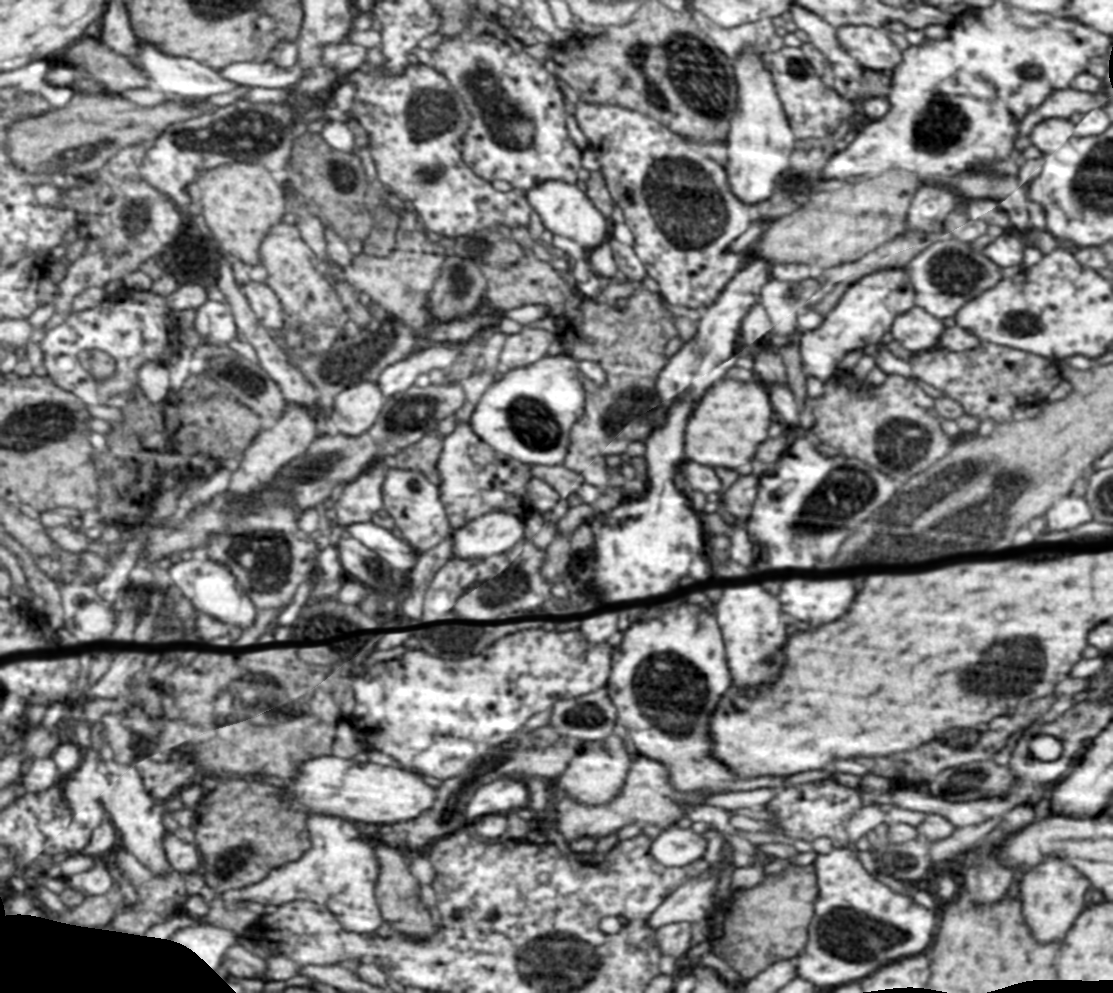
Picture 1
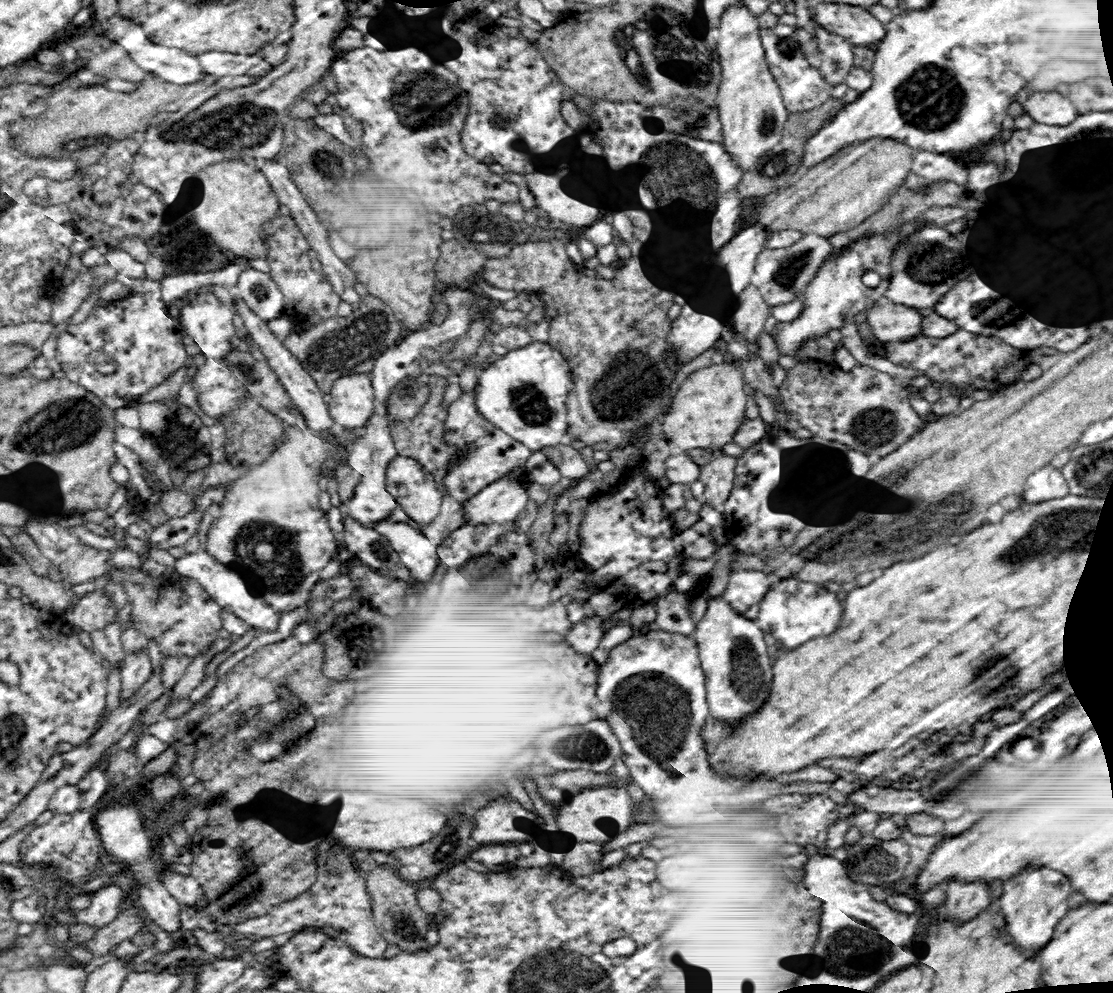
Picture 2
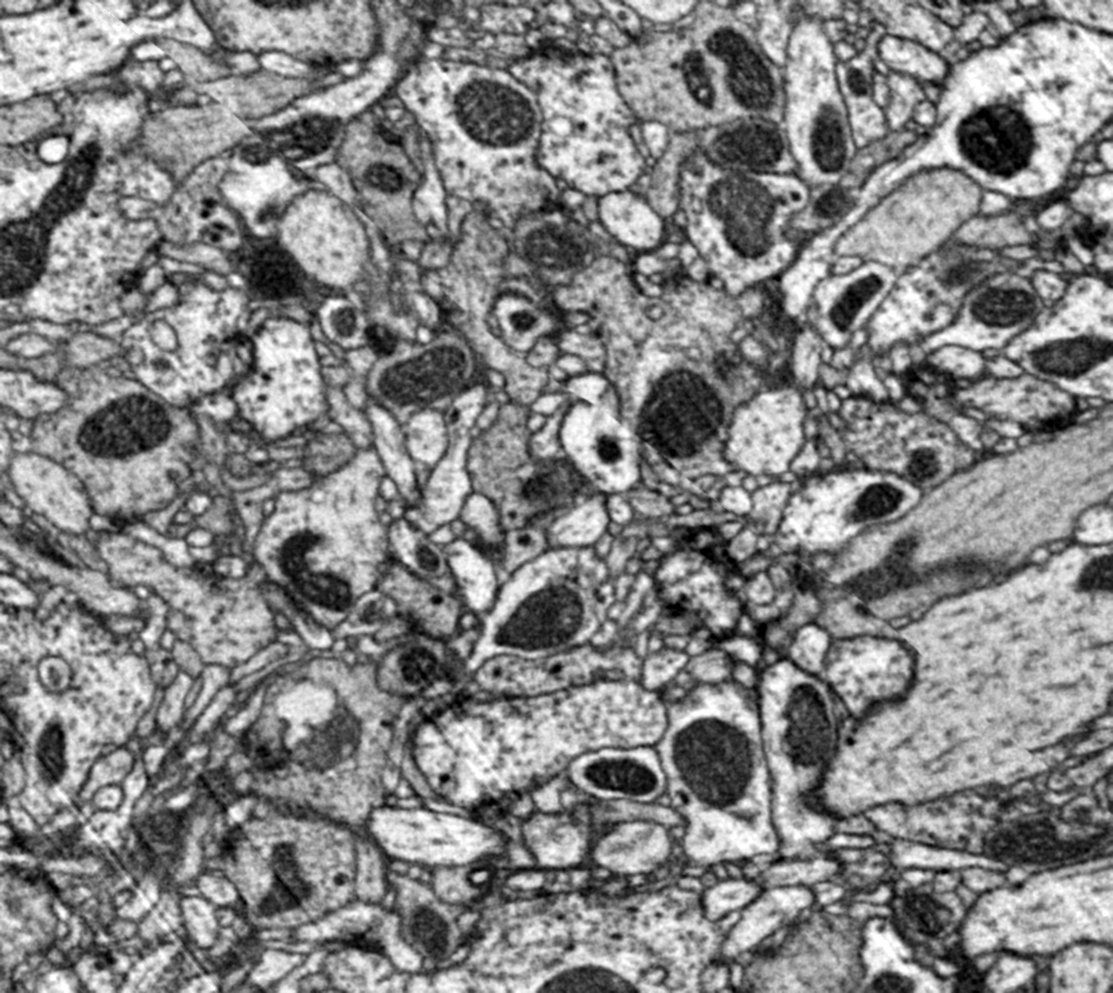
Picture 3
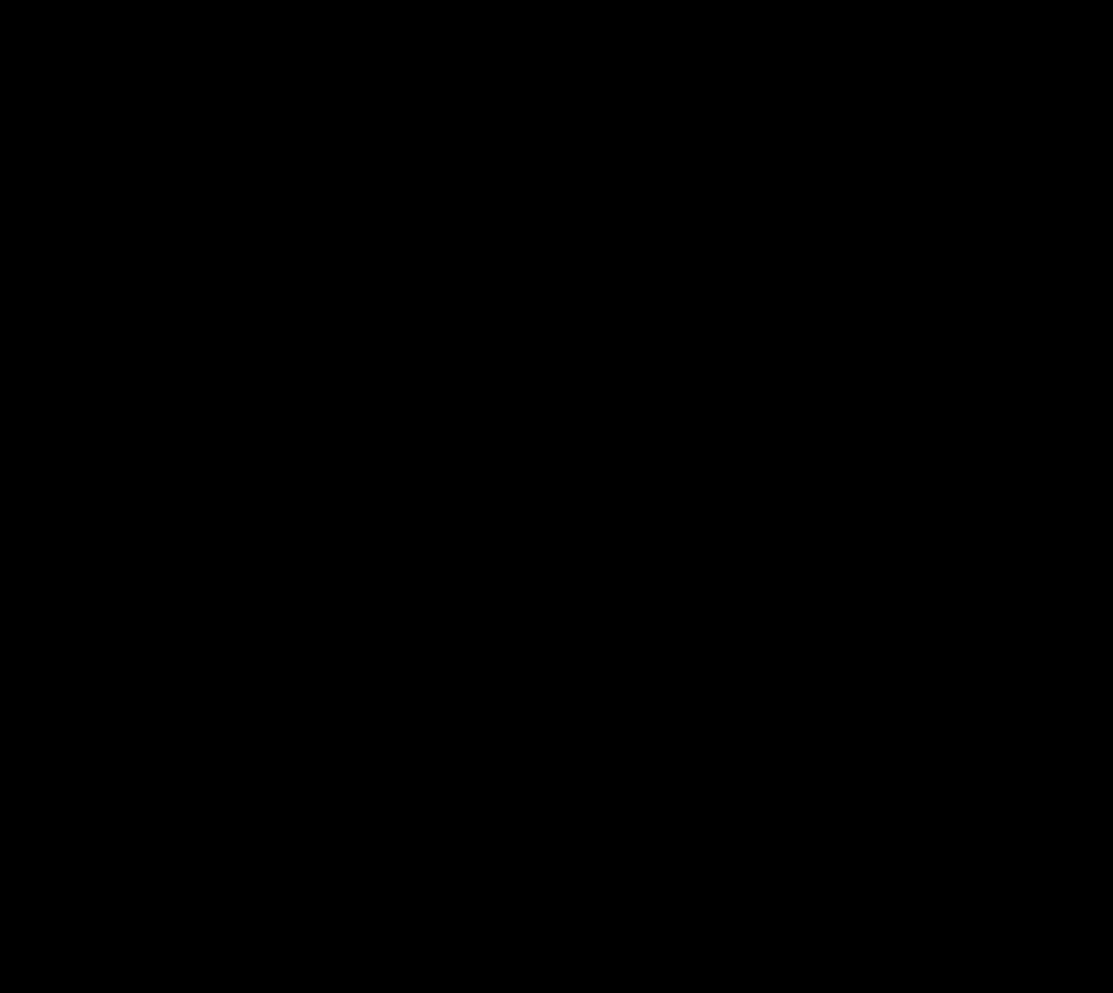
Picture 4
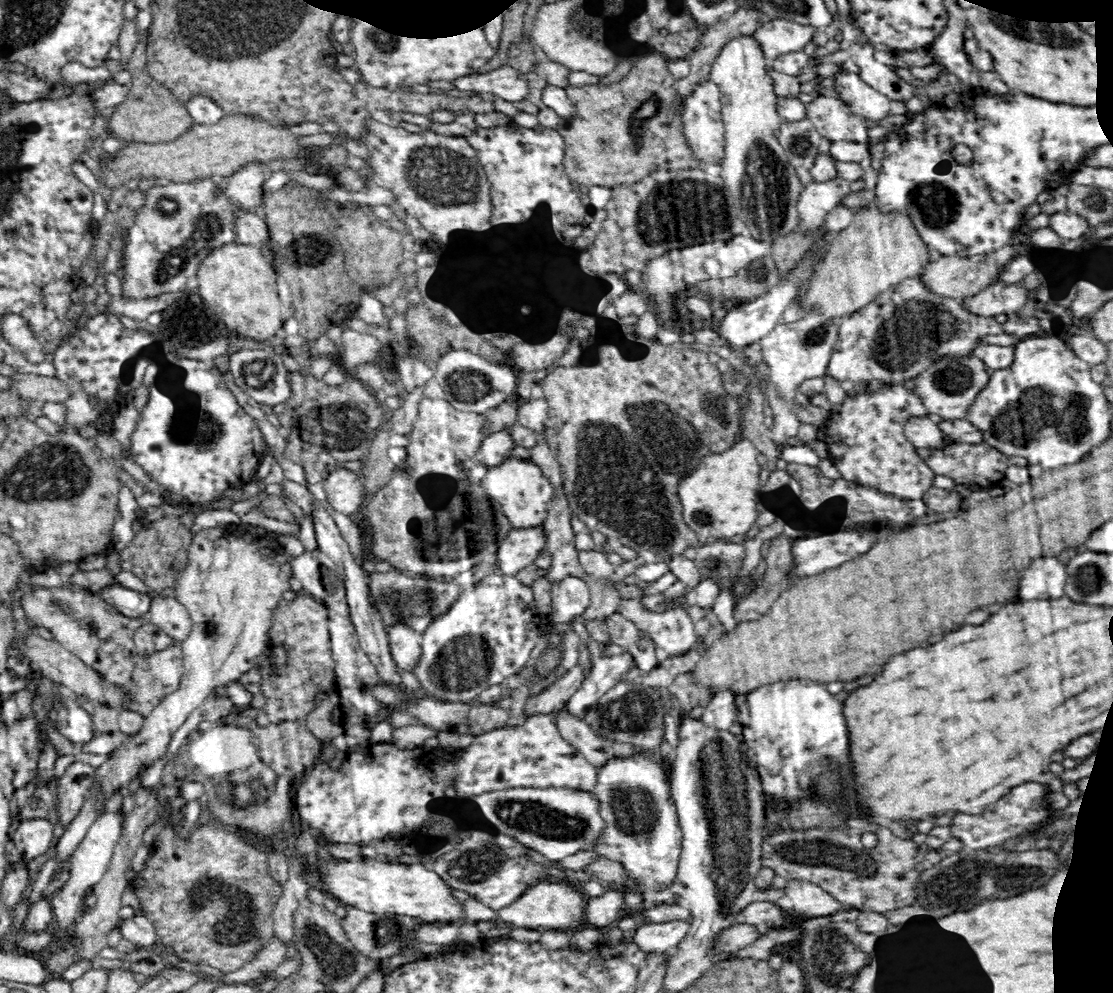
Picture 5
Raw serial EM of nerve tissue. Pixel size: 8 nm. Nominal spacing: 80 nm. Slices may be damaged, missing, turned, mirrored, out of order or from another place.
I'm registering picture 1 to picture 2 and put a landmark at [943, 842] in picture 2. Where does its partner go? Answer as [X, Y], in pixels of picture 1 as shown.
[960, 841]

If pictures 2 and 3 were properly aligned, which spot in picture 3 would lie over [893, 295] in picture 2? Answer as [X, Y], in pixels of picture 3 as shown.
[950, 336]

